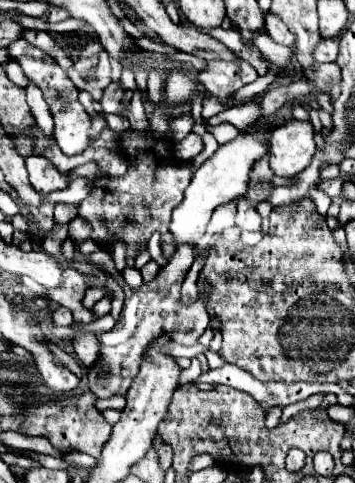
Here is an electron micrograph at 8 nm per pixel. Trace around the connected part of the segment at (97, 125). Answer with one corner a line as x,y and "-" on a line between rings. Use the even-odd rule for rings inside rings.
99,112
93,120
91,120
91,138
89,138
89,142
93,142
93,140
97,140
99,138
99,134
101,134
101,130
107,126
107,122
105,122
105,114
103,112

